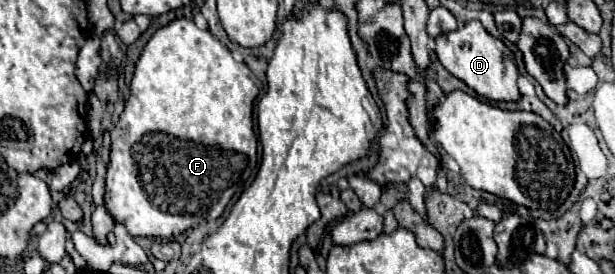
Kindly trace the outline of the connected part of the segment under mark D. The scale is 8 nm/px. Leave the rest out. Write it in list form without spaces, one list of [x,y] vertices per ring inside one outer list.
[[[469,21],[457,31],[441,33],[435,37],[435,53],[441,61],[441,65],[453,73],[455,77],[463,79],[471,89],[475,89],[479,95],[491,99],[491,101],[519,101],[519,89],[517,89],[517,65],[513,59],[513,53],[507,49],[507,45],[493,35],[489,35],[479,21]]]

